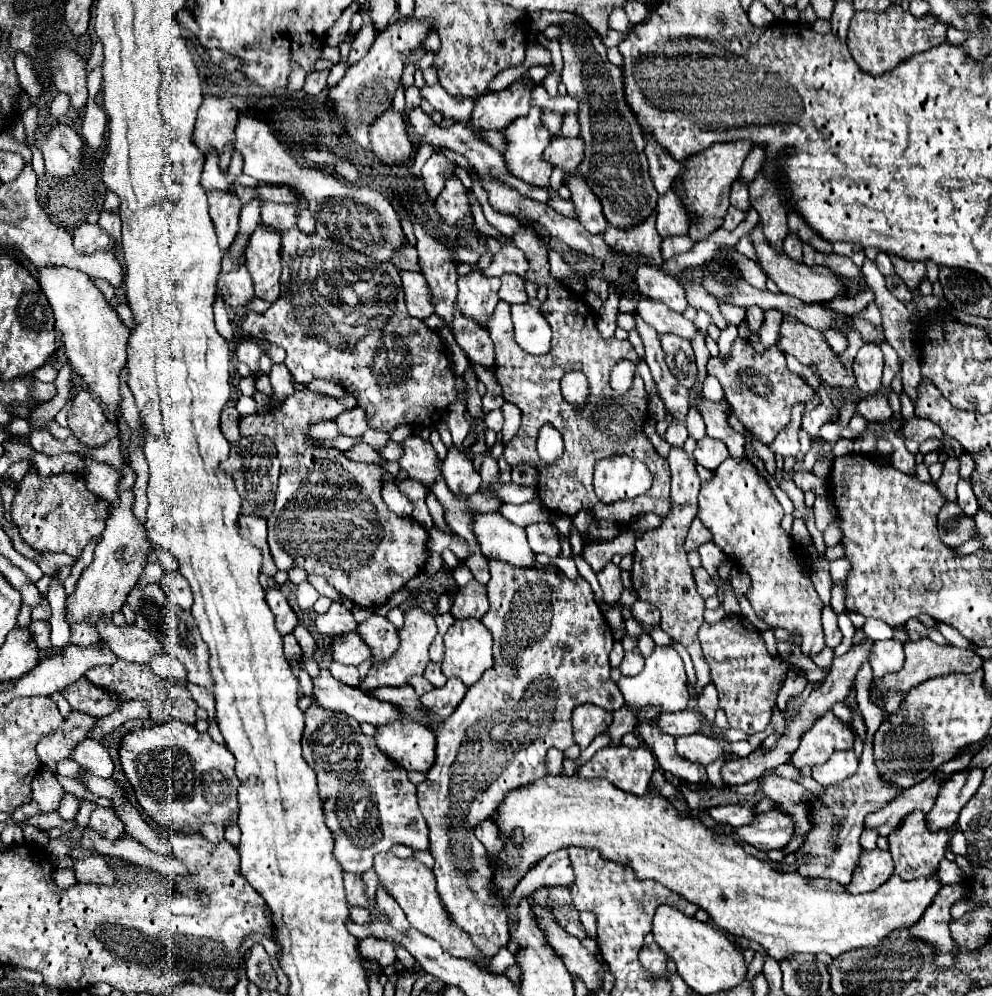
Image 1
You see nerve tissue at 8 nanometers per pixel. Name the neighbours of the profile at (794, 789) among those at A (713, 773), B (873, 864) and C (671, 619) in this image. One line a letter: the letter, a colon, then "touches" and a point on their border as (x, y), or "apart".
A: apart
B: apart
C: apart

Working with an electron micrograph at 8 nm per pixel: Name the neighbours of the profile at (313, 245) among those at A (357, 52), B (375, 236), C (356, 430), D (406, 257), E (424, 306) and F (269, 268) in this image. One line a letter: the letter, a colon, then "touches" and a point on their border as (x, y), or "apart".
A: apart
B: touches (351, 247)
C: touches (365, 415)
D: touches (394, 265)
E: touches (403, 300)
F: touches (280, 267)

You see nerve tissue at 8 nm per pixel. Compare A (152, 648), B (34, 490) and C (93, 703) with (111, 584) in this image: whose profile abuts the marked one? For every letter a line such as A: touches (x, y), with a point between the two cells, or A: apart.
A: touches (101, 619)
B: touches (104, 520)
C: apart

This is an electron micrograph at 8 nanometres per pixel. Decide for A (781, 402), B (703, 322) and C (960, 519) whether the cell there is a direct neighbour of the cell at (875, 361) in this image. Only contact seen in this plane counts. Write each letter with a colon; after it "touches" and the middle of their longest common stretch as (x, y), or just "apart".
A: apart
B: apart
C: apart

